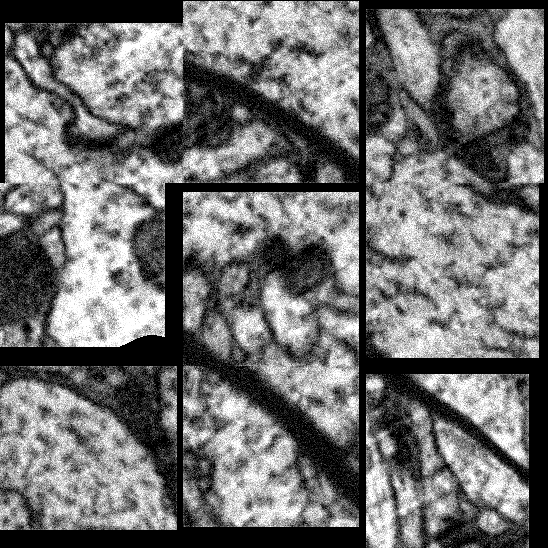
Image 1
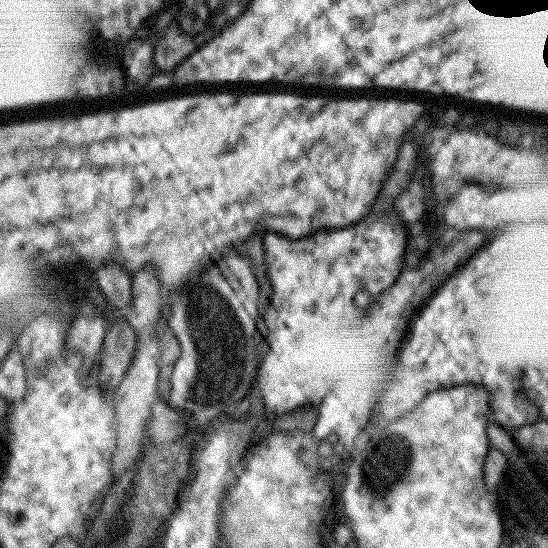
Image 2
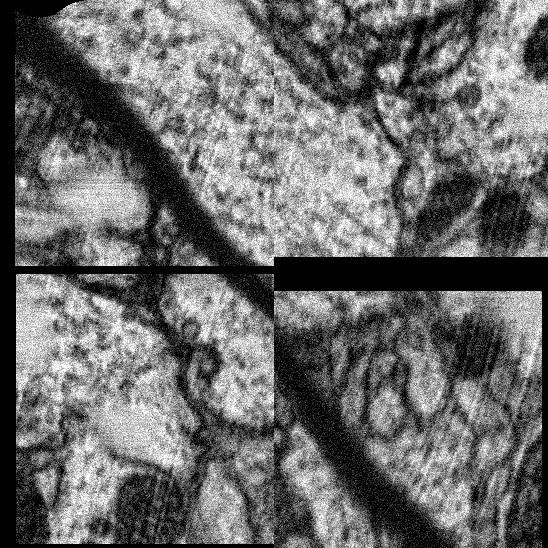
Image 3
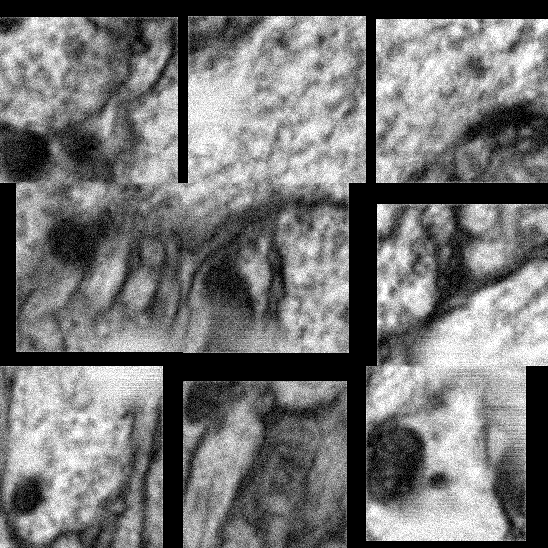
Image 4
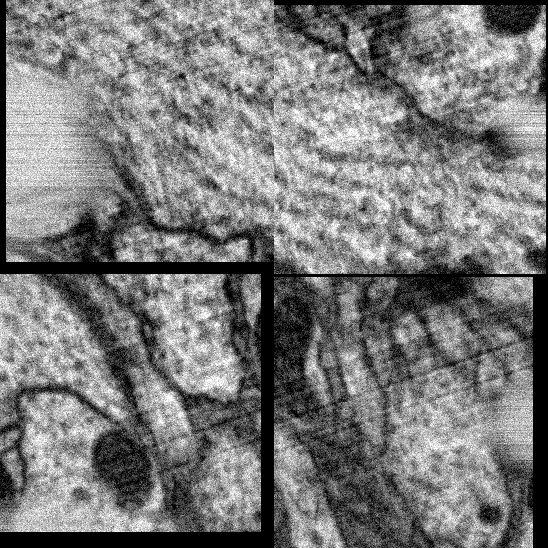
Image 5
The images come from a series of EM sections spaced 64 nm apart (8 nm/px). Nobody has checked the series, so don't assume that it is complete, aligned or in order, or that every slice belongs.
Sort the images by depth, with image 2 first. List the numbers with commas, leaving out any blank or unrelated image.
2, 5, 1, 4, 3

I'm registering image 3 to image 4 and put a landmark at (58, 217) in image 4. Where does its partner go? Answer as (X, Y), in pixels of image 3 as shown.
(487, 331)

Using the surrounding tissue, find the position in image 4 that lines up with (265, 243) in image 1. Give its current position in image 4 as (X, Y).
(123, 225)

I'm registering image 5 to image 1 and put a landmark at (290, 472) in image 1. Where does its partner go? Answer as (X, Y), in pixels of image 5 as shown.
(228, 348)

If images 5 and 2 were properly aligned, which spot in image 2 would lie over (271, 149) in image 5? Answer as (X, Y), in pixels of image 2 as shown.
(240, 141)

